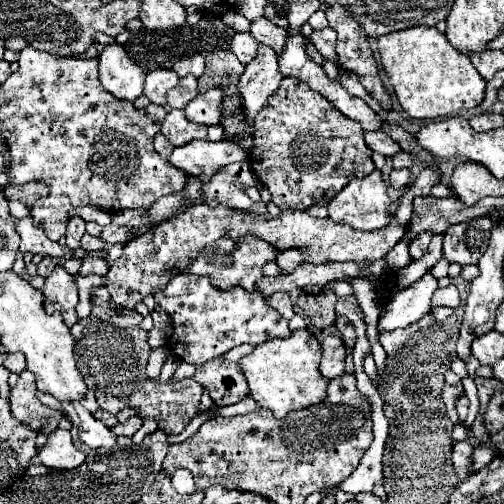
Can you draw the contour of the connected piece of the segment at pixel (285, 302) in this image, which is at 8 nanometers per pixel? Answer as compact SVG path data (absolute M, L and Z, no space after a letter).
M275 292L275 294L271 294L271 296L267 296L267 304L271 306L271 308L275 308L283 318L293 318L293 314L295 314L295 306L293 306L293 300L291 300L291 296L287 294L287 292Z

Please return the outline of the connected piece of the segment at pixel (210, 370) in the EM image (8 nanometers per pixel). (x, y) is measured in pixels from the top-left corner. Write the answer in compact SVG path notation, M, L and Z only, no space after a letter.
M241 344L225 352L223 356L217 356L215 360L197 366L193 378L209 390L209 396L215 404L235 404L249 394L247 378L243 374L243 368L239 366L239 360L251 354L251 350L255 350L255 344Z

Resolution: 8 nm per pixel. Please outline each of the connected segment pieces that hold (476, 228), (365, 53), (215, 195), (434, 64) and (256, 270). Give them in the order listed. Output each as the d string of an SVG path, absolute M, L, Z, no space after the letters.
M491 218L467 220L449 228L443 238L443 256L461 266L475 264L483 256L491 238Z
M341 4L329 6L325 10L325 16L329 20L329 28L337 32L339 64L349 72L359 74L367 92L375 96L383 108L391 108L391 98L389 94L385 94L385 86L379 78L379 70L373 60L367 36L363 28L359 28L359 22Z
M227 166L225 170L217 172L205 186L203 186L203 194L205 194L205 202L209 206L217 206L217 204L225 204L229 208L235 210L249 210L253 206L253 200L245 194L243 184L235 180L235 170L233 166Z
M413 26L407 30L391 32L377 40L381 64L389 78L389 84L401 104L401 108L411 118L435 120L453 116L459 110L475 108L483 96L487 82L471 64L469 56L459 56L451 48L449 40L435 26Z
M253 234L241 236L237 242L229 236L223 236L215 244L209 244L203 250L203 254L197 258L197 262L191 264L189 272L211 276L215 286L223 288L223 290L229 290L233 286L241 286L247 292L257 292L257 282L263 278L263 264L277 260L277 256L279 256L279 250L273 244L261 240Z

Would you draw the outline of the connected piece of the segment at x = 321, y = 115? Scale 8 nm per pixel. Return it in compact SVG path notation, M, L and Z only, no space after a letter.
M283 78L263 112L257 114L249 166L259 182L271 192L273 204L277 204L281 210L305 210L313 204L327 206L331 196L339 194L339 190L343 190L353 178L365 178L375 170L361 124L343 116L327 98L295 78Z

